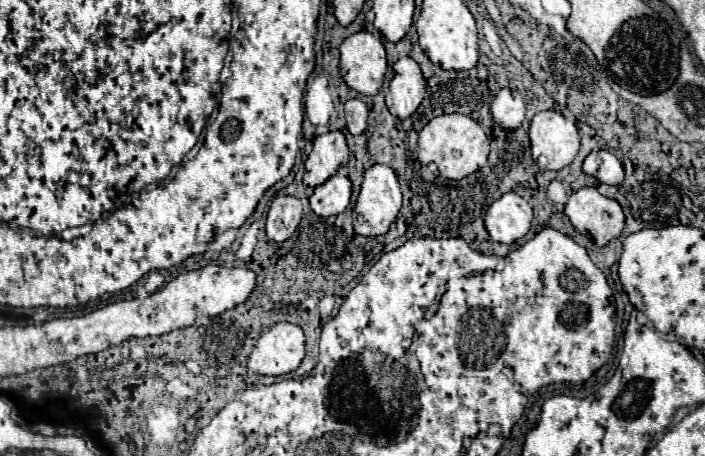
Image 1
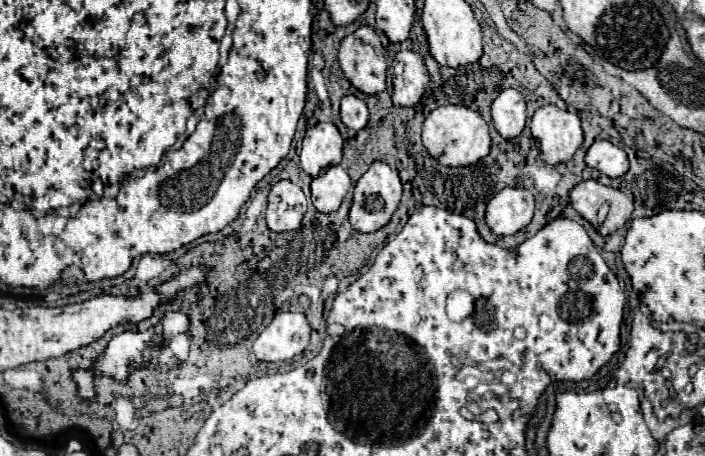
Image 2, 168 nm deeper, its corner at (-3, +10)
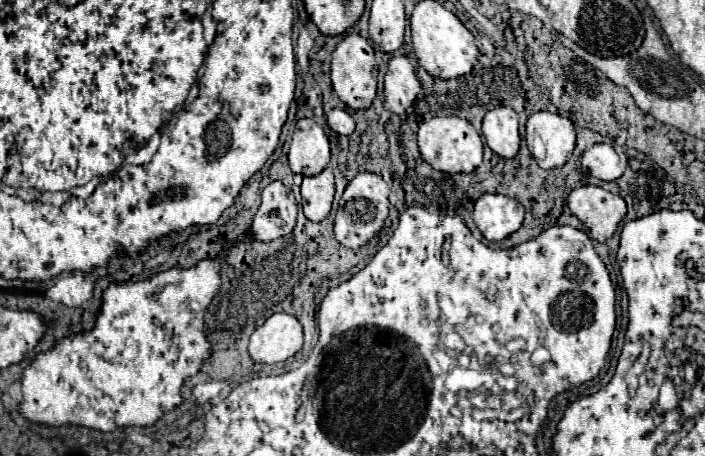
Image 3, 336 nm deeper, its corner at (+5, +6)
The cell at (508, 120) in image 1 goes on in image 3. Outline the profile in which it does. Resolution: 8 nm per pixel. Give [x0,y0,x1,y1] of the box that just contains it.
[482,107,520,157]

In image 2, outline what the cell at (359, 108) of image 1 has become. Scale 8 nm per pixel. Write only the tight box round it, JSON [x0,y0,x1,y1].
[340,95,368,131]

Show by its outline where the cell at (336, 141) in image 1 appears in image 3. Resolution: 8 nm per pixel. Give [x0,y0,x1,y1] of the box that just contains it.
[288,119,330,177]

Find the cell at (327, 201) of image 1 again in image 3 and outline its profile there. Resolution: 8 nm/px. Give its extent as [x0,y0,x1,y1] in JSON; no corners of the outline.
[302,167,334,223]

